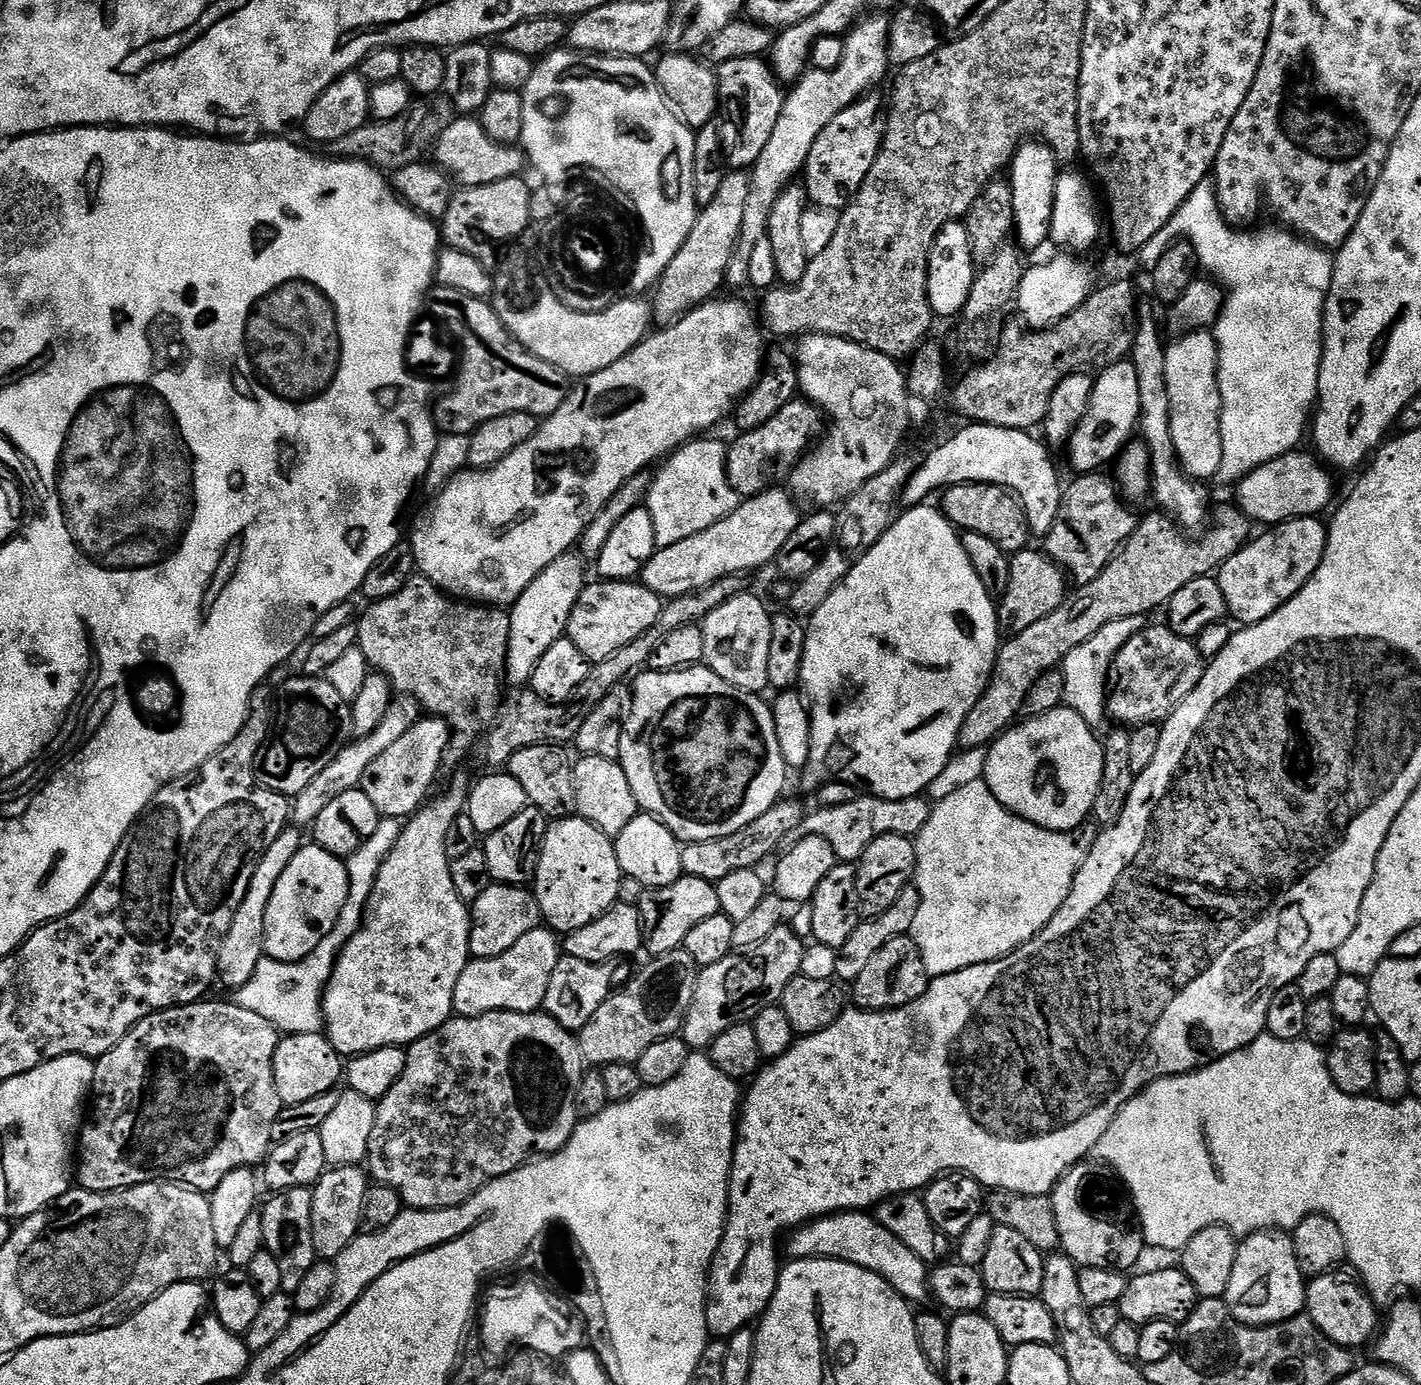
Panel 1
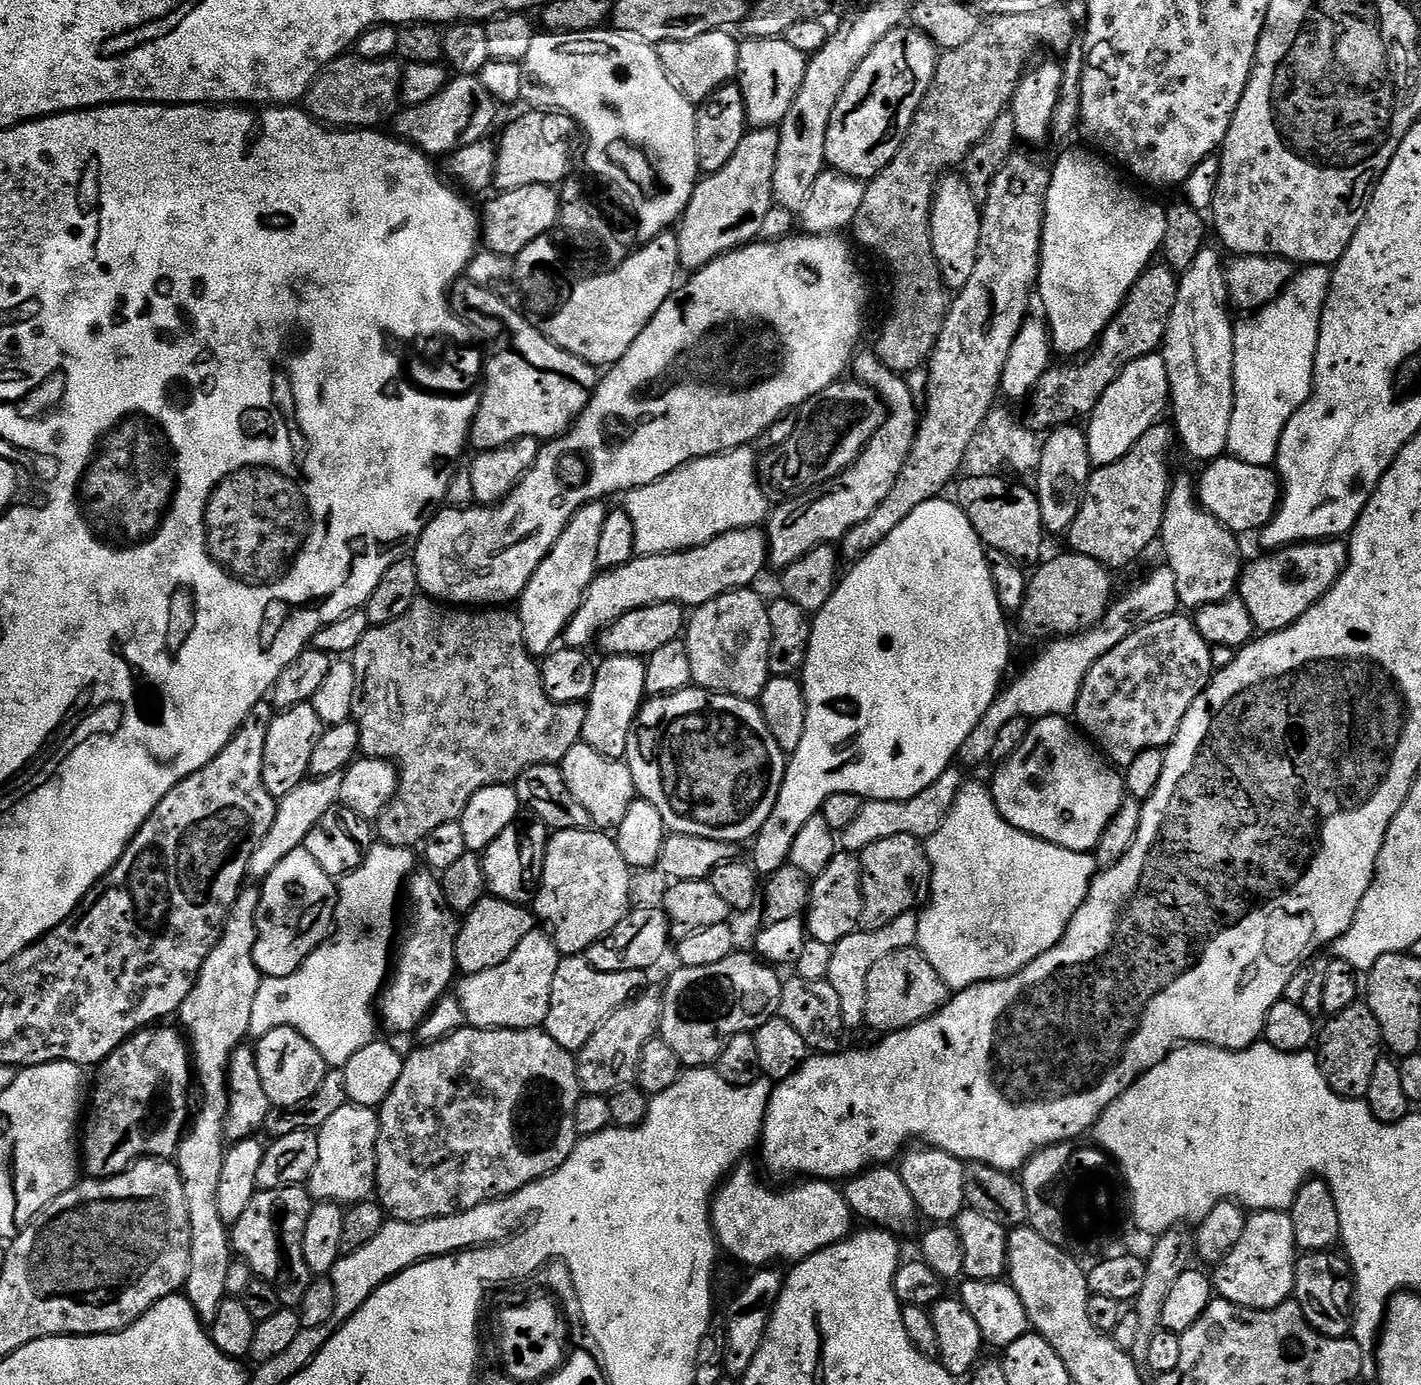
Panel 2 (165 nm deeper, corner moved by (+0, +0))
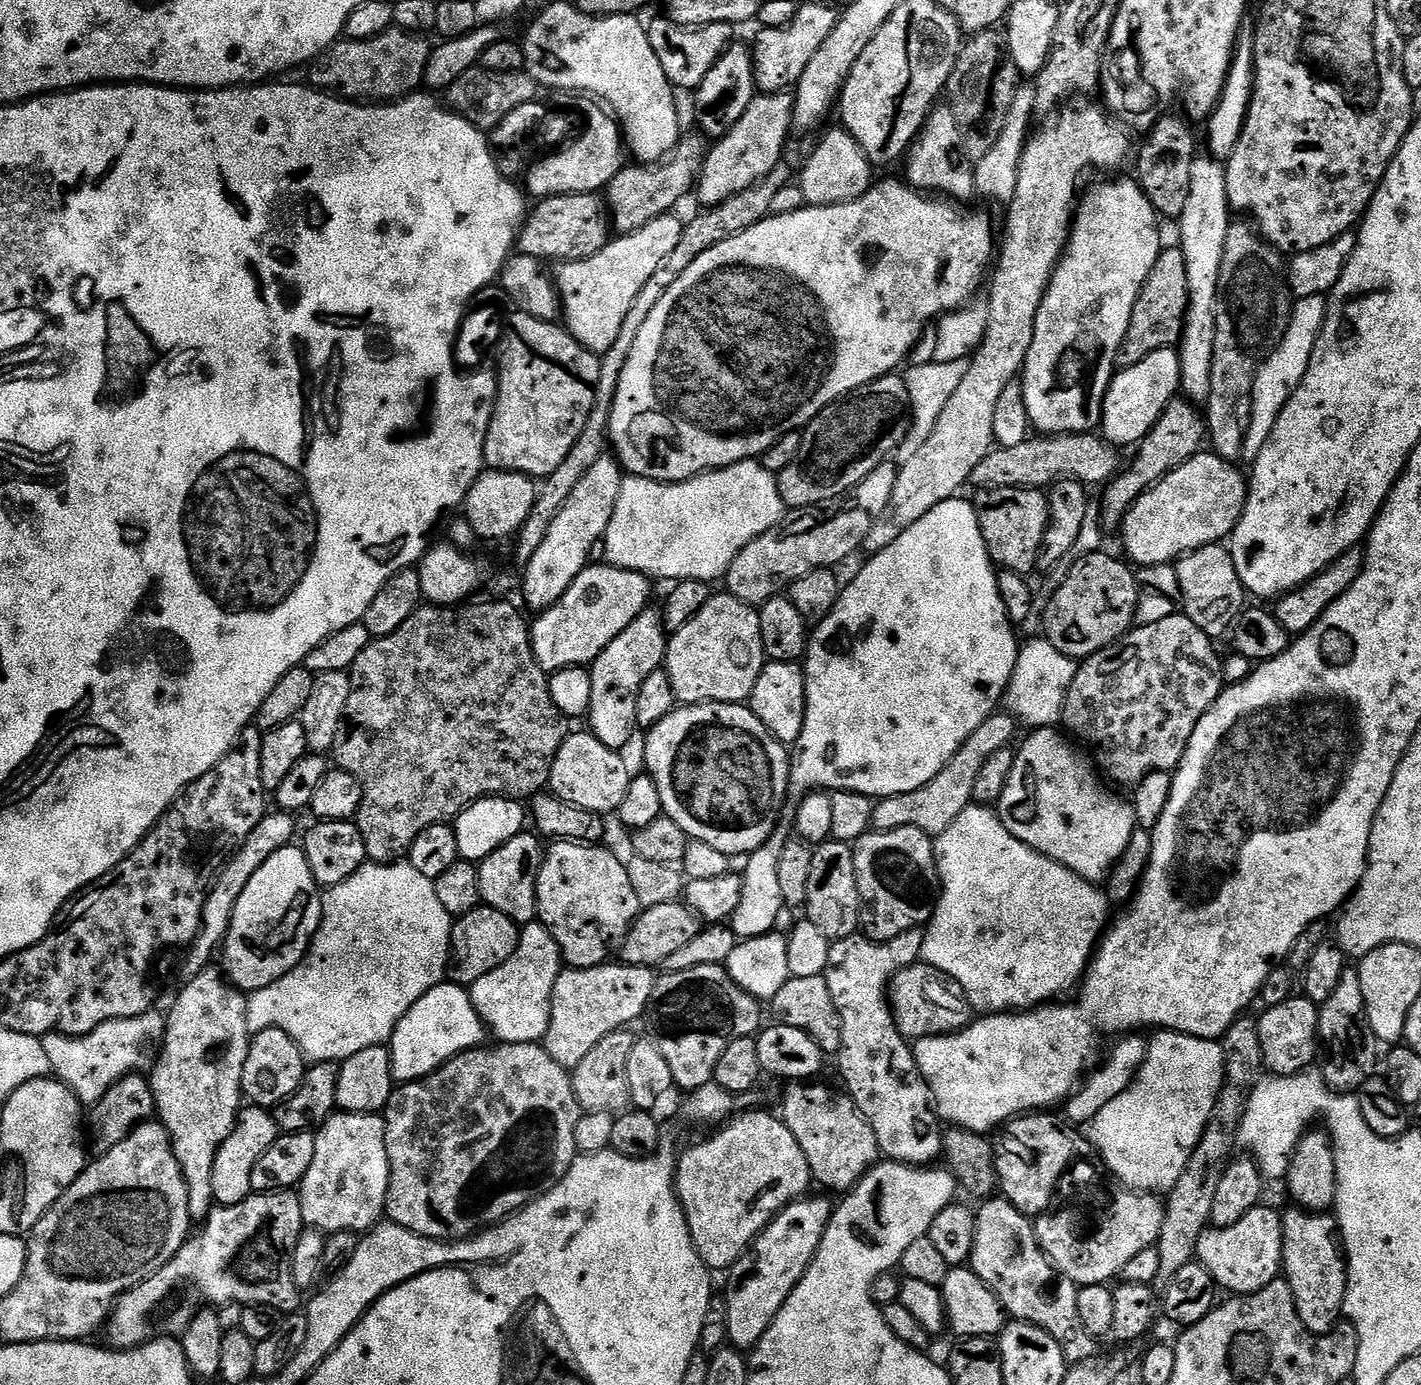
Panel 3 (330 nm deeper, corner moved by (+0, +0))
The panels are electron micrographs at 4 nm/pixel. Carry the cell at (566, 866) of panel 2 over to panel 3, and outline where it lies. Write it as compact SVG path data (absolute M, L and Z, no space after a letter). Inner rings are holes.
M557 840L547 845L544 861L538 874L539 923L545 924L558 942L563 963L569 968L593 968L605 963L614 950L619 949L624 935L630 931L642 909L634 886L630 886L630 874L625 861L619 860L604 846L577 844L574 840Z

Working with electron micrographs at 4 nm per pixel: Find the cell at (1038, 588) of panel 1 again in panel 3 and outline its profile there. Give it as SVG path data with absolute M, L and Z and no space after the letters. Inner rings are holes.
M1101 550L1075 561L1071 565L1073 568L1064 572L1062 586L1054 589L1048 605L1044 608L1043 639L1048 640L1050 646L1054 646L1054 650L1062 650L1062 654L1077 662L1087 660L1088 657L1098 654L1103 648L1108 648L1122 639L1133 627L1136 608L1140 604L1136 572L1123 559L1115 560L1114 557L1107 556L1106 552Z

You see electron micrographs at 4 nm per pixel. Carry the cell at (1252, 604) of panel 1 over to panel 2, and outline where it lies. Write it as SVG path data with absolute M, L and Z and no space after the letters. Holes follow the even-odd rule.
M1343 539L1317 540L1289 544L1267 554L1260 554L1252 565L1240 573L1238 598L1261 633L1281 632L1302 618L1332 588L1348 564L1348 546Z

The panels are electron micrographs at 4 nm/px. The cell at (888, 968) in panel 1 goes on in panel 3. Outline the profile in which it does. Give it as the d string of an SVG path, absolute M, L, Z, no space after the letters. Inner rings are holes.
M917 962L898 970L888 986L888 1003L892 1005L892 1017L905 1040L915 1042L928 1036L947 1036L950 1032L961 1032L974 1019L974 1009L963 995L945 977L929 964Z

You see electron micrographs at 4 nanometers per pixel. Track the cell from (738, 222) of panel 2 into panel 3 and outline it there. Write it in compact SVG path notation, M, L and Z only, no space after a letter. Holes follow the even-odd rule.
M760 92L746 106L746 114L738 118L734 130L709 147L700 168L700 178L694 189L700 195L701 205L711 206L726 202L734 194L754 186L764 179L785 159L788 131L793 131L795 95L787 92Z

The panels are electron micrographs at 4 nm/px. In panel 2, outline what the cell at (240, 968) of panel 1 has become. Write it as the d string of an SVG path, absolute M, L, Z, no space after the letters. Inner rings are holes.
M252 887L241 888L226 918L224 933L214 950L210 950L206 962L202 962L194 990L190 990L178 1013L178 1020L184 1023L183 1031L194 1061L194 1080L201 1096L200 1109L197 1112L195 1109L174 1157L182 1178L182 1190L186 1190L186 1210L190 1210L190 1274L182 1292L194 1306L198 1318L208 1326L214 1322L218 1306L222 1306L228 1296L226 1274L234 1259L229 1225L224 1224L222 1214L218 1214L218 1181L222 1179L226 1151L224 1123L230 1115L228 1062L232 1053L245 1043L244 1036L249 1035L250 1010L254 1010L254 994L258 994L262 979L254 962L260 888Z

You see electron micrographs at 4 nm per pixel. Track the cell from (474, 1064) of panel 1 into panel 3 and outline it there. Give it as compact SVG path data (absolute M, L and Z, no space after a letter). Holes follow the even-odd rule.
M493 1043L493 1048L481 1046L471 1048L468 1052L458 1054L438 1070L421 1080L410 1080L393 1087L390 1102L382 1113L384 1117L384 1133L386 1134L386 1158L390 1162L390 1182L384 1210L387 1219L393 1224L402 1226L414 1234L424 1236L428 1240L455 1242L467 1240L494 1224L501 1224L515 1212L521 1212L530 1202L539 1196L545 1196L554 1186L562 1182L562 1178L576 1161L577 1151L574 1146L574 1126L578 1126L578 1118L582 1109L572 1089L572 1078L569 1069L558 1066L554 1058L544 1049L543 1043L535 1044L501 1044Z

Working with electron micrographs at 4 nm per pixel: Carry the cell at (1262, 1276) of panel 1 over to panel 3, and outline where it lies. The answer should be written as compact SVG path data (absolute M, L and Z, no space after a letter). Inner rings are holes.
M1258 1206L1250 1210L1250 1214L1246 1214L1246 1218L1241 1218L1239 1222L1234 1222L1234 1226L1209 1226L1202 1238L1198 1238L1196 1260L1206 1266L1206 1270L1210 1270L1217 1285L1223 1291L1225 1288L1228 1294L1249 1296L1262 1290L1262 1286L1270 1286L1270 1282L1274 1282L1281 1275L1284 1267L1281 1213L1264 1207Z

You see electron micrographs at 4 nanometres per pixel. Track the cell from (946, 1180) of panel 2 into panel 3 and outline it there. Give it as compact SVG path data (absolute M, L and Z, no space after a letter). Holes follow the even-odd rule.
M924 928L906 930L906 934L890 938L890 942L869 940L863 934L847 936L844 940L831 941L830 958L823 974L830 986L830 998L834 998L834 1006L840 1015L842 1042L838 1059L840 1076L845 1084L843 1087L856 1103L856 1110L863 1114L866 1122L870 1122L874 1138L878 1138L881 1157L913 1166L932 1166L941 1159L944 1151L944 1132L942 1121L937 1116L932 1102L932 1092L928 1089L928 1083L924 1080L916 1061L913 1045L905 1040L892 1017L892 1005L888 1003L888 986L894 974L898 974L898 970L921 959L923 945Z

